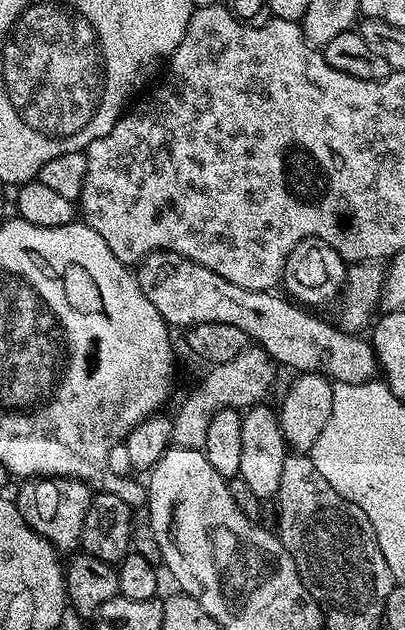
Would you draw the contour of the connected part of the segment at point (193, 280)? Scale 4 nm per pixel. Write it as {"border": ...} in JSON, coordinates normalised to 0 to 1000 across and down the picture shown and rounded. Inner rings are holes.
{"border":[[[373,398],[348,411],[331,430],[336,449],[351,459],[360,478],[390,490],[417,521],[462,522],[479,516],[499,516],[519,510],[538,510],[563,516],[588,516],[615,540],[630,541],[684,578],[723,583],[731,592],[788,592],[830,608],[916,608],[931,600],[933,578],[928,556],[906,537],[867,525],[844,525],[837,517],[807,513],[775,500],[748,494],[719,473],[699,467],[681,468],[672,462],[630,462],[598,459],[578,452],[578,446],[558,446],[558,440],[538,440],[528,427],[509,427],[459,408],[427,398]]]}

